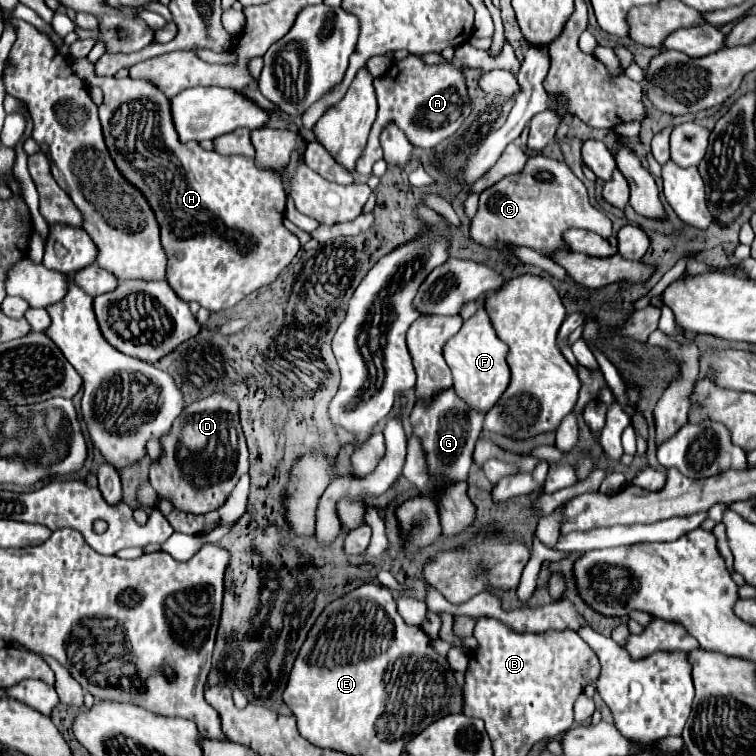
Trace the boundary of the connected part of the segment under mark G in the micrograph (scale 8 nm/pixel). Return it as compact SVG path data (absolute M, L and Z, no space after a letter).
M454 387L446 389L446 393L438 393L438 397L430 401L430 409L422 409L418 403L414 405L410 423L414 435L422 439L434 485L442 485L446 481L466 481L468 469L472 465L472 451L482 431L482 419L484 413L470 409L470 405L466 405L466 401L454 393Z

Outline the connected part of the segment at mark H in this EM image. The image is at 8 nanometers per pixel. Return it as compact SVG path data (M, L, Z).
M84 77L88 85L98 85L104 91L104 103L100 105L100 121L102 121L102 129L104 129L104 139L106 145L110 147L110 153L118 165L118 169L124 173L124 177L136 185L146 199L150 201L158 223L160 223L160 237L162 237L162 247L168 255L168 283L170 287L176 291L176 295L184 301L198 301L204 309L208 311L222 311L222 309L230 309L234 307L240 299L244 299L248 293L256 291L258 287L272 283L278 273L296 257L296 253L300 251L300 241L294 233L290 233L284 227L284 213L286 213L286 195L282 193L282 183L278 179L276 173L272 171L262 171L254 165L252 159L248 157L224 157L218 155L216 151L204 151L198 143L180 143L178 141L178 133L174 129L174 121L170 117L170 99L152 83L146 79L132 79L132 77L124 77L124 79L116 79L116 77Z

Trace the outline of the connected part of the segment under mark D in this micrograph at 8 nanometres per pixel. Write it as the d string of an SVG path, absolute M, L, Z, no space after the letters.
M210 395L202 401L186 405L182 415L174 421L170 433L160 439L164 455L158 463L150 467L150 483L158 497L168 499L176 509L186 513L210 513L220 509L226 503L230 489L238 483L238 479L248 473L248 449L244 441L244 433L238 421L238 403L224 395Z

